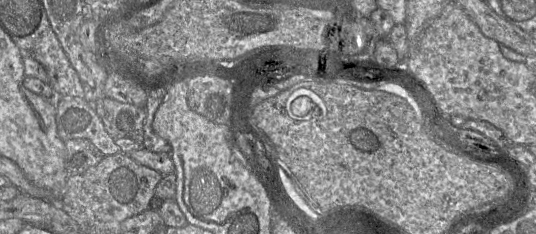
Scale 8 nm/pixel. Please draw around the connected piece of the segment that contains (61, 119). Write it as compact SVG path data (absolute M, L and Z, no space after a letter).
M55 97L55 105L57 131L64 142L84 138L90 140L104 156L121 152L105 130L94 105L75 97Z

